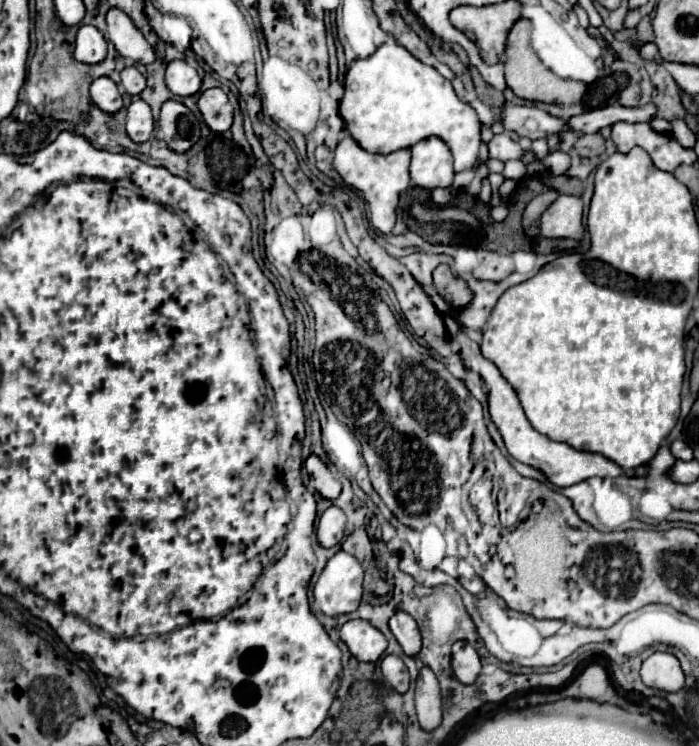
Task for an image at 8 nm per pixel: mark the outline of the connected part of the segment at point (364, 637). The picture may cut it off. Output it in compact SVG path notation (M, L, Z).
M348 620L340 628L340 638L346 642L352 656L362 662L376 662L384 654L388 640L368 620Z

